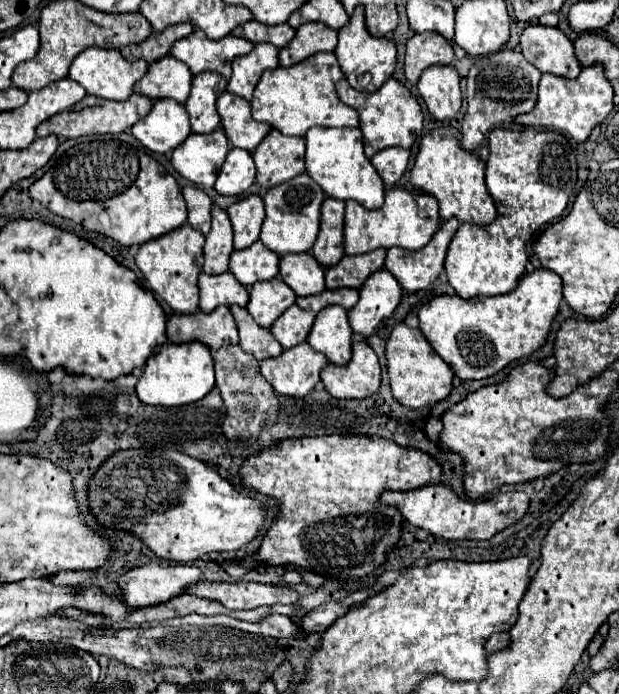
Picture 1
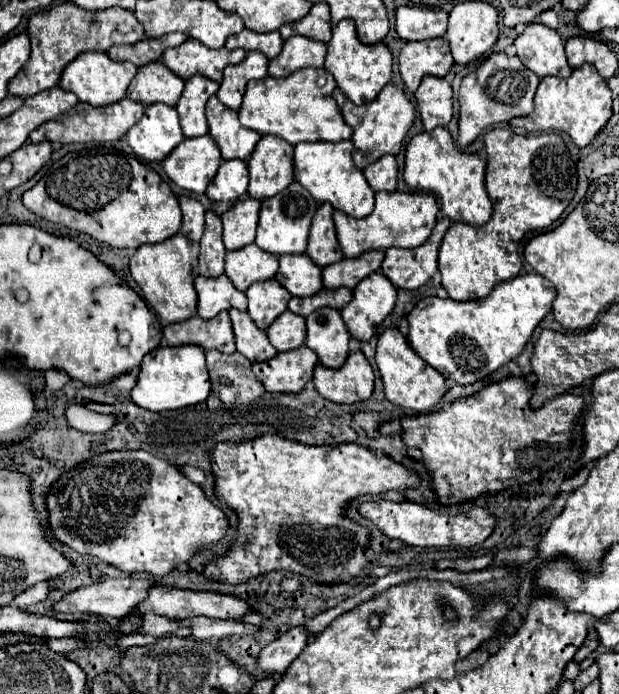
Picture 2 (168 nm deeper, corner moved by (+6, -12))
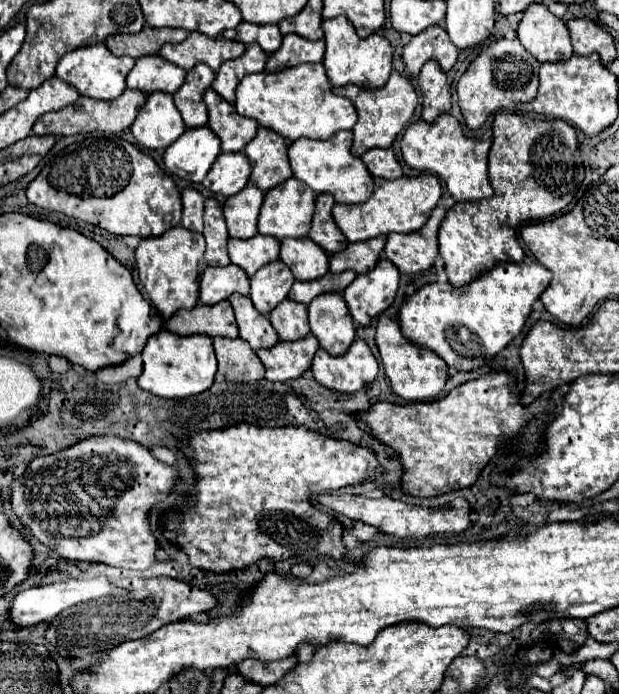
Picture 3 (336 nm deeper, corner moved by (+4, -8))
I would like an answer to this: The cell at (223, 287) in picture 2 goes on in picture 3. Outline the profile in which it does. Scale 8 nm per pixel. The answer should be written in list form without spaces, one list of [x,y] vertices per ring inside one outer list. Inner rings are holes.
[[[228,264],[224,268],[208,266],[200,280],[200,300],[202,304],[218,304],[222,300],[228,300],[230,294],[242,294],[248,296],[250,292],[250,278],[246,272],[242,272],[238,266]]]

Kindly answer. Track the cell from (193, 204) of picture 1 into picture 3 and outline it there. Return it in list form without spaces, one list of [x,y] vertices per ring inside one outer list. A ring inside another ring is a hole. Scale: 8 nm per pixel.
[[[194,188],[182,190],[182,226],[194,232],[202,232],[202,212],[204,212],[204,198]]]

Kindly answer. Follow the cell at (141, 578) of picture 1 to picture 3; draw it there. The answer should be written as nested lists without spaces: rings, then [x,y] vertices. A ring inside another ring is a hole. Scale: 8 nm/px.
[[[102,576],[100,578],[94,578],[94,580],[74,580],[74,582],[60,582],[60,584],[36,586],[36,588],[28,588],[28,590],[18,592],[12,598],[10,608],[8,608],[8,616],[10,616],[10,622],[16,628],[22,630],[22,628],[30,628],[30,626],[36,626],[36,624],[42,624],[42,622],[52,620],[64,608],[76,606],[80,602],[88,602],[88,600],[94,600],[94,598],[102,598],[102,596],[120,596],[122,592],[126,592],[126,590],[116,588],[112,582],[108,582]]]

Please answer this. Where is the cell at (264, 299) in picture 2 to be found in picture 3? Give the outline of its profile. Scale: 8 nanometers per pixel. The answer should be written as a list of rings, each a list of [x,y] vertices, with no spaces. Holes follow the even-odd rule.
[[[274,260],[274,264],[262,266],[250,278],[250,300],[254,302],[254,308],[258,312],[270,314],[272,308],[288,298],[292,284],[294,274],[286,268],[286,264],[282,264],[282,260]]]

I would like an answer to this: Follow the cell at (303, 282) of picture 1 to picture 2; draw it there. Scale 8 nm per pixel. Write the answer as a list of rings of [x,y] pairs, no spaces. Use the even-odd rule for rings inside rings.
[[[280,256],[280,270],[274,276],[292,296],[308,298],[322,290],[320,268],[306,256]]]

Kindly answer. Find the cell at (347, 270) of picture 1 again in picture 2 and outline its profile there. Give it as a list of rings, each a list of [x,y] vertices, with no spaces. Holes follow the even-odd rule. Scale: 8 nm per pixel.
[[[366,252],[364,256],[358,258],[344,258],[336,264],[330,264],[322,270],[322,282],[326,290],[332,288],[354,288],[360,280],[370,276],[372,272],[378,272],[384,260],[384,252]]]

